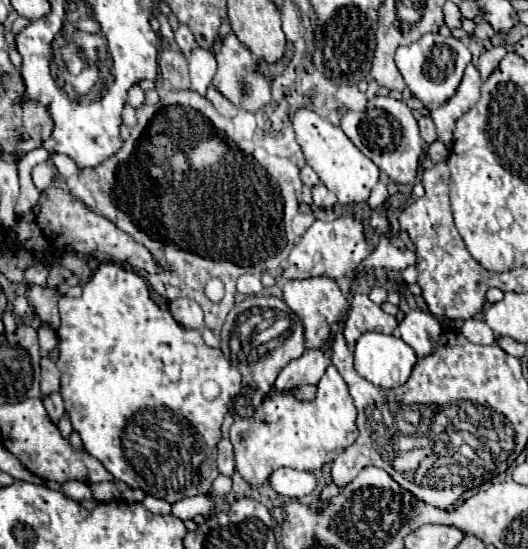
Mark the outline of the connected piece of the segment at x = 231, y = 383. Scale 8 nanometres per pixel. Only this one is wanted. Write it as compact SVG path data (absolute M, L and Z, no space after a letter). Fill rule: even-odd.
M113 262L107 264L99 264L99 268L93 272L93 278L89 280L87 286L83 286L83 294L79 298L67 298L63 296L59 300L59 314L61 314L61 328L57 330L59 336L59 346L55 352L51 352L49 356L55 360L55 364L59 364L59 372L61 372L61 396L65 402L65 410L71 418L73 428L81 434L83 440L83 448L95 456L105 468L107 472L111 472L117 480L125 482L131 488L141 488L151 496L163 498L167 502L177 502L181 498L187 496L197 496L203 492L211 490L211 482L219 476L217 472L217 442L221 440L221 422L223 416L229 412L229 402L233 396L239 394L241 388L241 376L239 370L235 366L231 366L225 358L223 352L219 348L209 348L201 334L197 330L187 330L181 324L177 324L171 316L169 310L161 310L151 298L149 298L149 288L145 284L145 280L141 276L137 276L131 270L125 270L123 266L117 266Z

